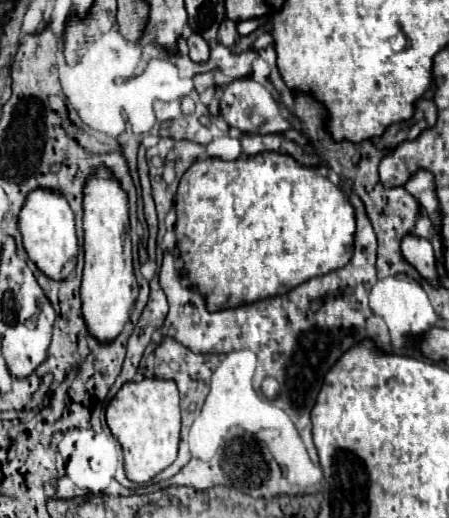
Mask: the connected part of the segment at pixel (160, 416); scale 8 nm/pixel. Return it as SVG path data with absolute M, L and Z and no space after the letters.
M141 379L125 383L107 405L107 425L123 447L127 477L135 483L151 481L177 457L181 413L175 381Z

